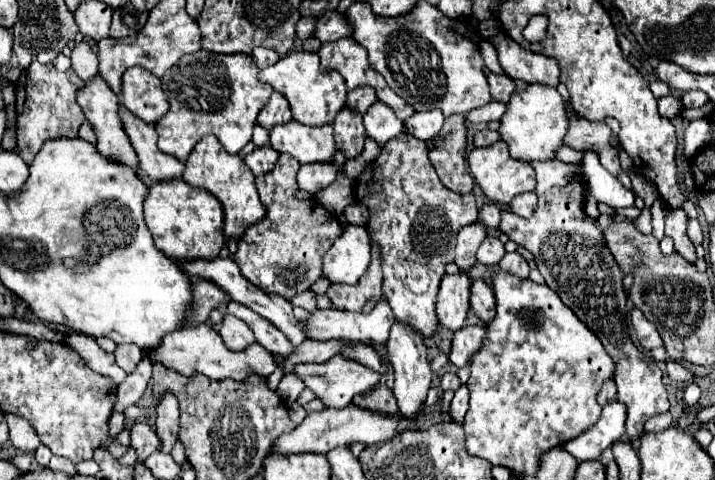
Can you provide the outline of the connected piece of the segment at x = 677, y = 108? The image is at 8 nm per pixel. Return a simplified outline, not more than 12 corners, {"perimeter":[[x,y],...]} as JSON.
{"perimeter":[[675,96],[659,98],[659,114],[681,116],[683,104]]}

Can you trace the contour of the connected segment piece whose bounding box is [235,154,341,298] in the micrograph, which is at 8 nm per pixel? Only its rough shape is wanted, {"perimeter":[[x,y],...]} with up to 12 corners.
{"perimeter":[[299,162],[257,178],[265,216],[235,254],[251,284],[283,298],[321,278],[335,214],[295,200]]}

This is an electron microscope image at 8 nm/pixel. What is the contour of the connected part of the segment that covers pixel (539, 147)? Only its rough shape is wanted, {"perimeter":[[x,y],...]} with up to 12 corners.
{"perimeter":[[517,88],[499,122],[511,158],[553,158],[569,124],[561,94]]}

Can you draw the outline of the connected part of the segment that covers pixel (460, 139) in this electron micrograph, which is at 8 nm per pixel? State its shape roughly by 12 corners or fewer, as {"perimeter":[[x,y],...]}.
{"perimeter":[[467,116],[445,118],[429,160],[445,188],[473,190],[465,168]]}

